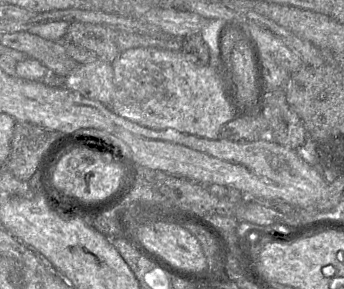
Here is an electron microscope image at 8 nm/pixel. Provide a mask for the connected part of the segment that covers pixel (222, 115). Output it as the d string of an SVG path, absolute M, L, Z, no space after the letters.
M132 48L120 51L112 62L114 94L110 108L141 126L177 131L206 139L218 139L226 123L234 119L216 68L198 65L181 51Z

